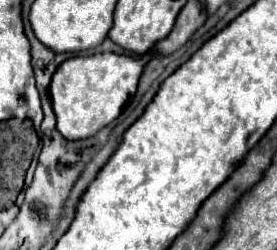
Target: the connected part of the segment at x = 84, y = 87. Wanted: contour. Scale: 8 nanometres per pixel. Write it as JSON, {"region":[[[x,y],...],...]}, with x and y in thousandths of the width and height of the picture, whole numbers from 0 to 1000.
{"region":[[[372,208],[235,240],[191,296],[177,352],[191,448],[206,464],[206,520],[242,560],[300,560],[343,544],[365,512],[401,496],[437,456],[437,432],[473,376],[487,376],[509,280],[552,224],[560,216],[523,216],[516,232],[487,240],[466,224]]]}

